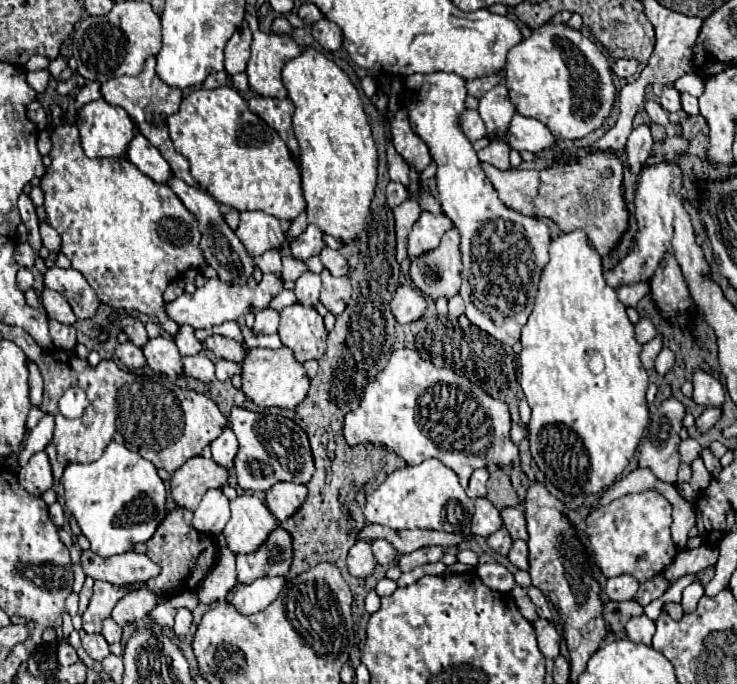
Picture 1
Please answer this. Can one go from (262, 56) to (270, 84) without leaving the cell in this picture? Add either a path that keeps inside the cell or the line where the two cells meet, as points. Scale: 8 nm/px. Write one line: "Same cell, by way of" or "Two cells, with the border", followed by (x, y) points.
Same cell, by way of (262, 68), (270, 83)

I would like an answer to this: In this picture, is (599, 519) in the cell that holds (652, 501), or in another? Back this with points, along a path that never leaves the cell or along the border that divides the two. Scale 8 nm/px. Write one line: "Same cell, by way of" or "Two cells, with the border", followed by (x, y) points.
Same cell, by way of (608, 516)

